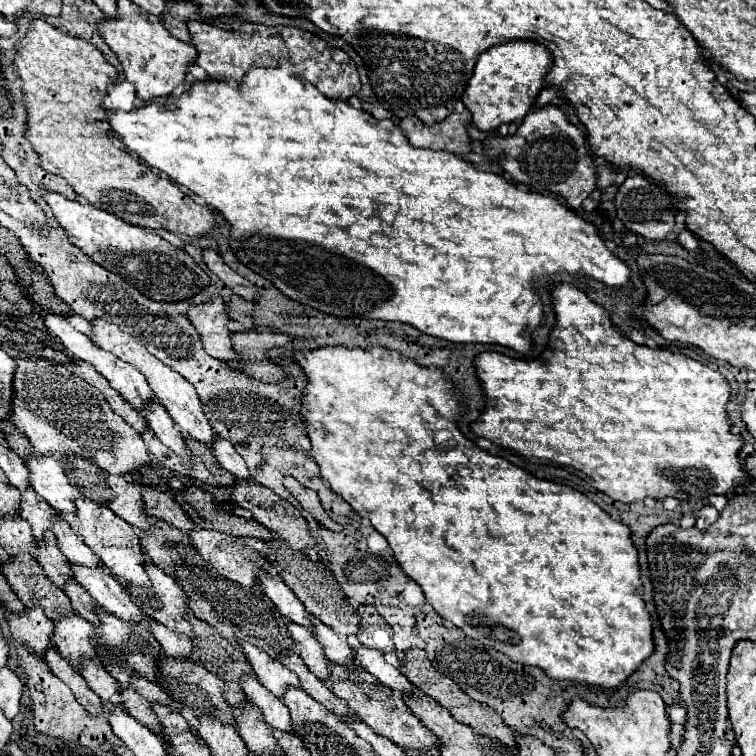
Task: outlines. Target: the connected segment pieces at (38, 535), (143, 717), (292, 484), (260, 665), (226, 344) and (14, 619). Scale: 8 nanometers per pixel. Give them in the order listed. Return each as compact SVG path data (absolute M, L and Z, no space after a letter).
M27 491L21 495L21 517L31 525L37 543L43 541L43 533L53 529L53 521L59 521L61 513L51 509L35 491Z
M121 687L121 697L123 697L123 707L139 721L145 723L149 727L149 731L153 731L155 735L163 735L163 725L161 721L155 717L155 711L151 709L153 703L149 699L145 699L141 693L135 691L135 687Z
M287 477L283 483L285 483L285 487L297 497L297 501L301 503L301 507L303 507L305 511L309 511L323 527L327 527L327 529L331 529L331 531L341 531L341 529L343 529L339 523L335 523L335 521L327 515L327 511L323 509L323 505L321 505L321 501L319 501L319 497L317 497L315 491L303 487L303 485L301 485L297 479L293 479L293 477Z
M241 641L241 647L243 647L243 653L247 655L253 671L257 673L261 685L265 685L275 697L281 699L285 695L287 687L301 689L299 677L293 671L289 671L285 665L281 665L277 659L269 657L265 651L257 649L251 643Z
M211 299L203 305L189 307L187 315L191 317L191 323L197 327L205 351L219 359L219 361L235 361L239 359L239 353L231 345L233 331L227 327L231 321L229 309L223 299Z
M25 609L25 615L15 615L15 613L7 613L9 619L9 627L11 627L11 635L25 645L27 649L31 649L35 655L39 655L41 659L45 659L45 651L53 645L53 621L45 617L45 613L41 609Z

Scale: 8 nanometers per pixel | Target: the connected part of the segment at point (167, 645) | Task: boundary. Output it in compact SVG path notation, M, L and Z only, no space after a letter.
M151 623L151 627L153 627L153 637L161 643L165 655L175 657L175 659L189 659L191 657L193 643L187 635L179 635L161 623Z

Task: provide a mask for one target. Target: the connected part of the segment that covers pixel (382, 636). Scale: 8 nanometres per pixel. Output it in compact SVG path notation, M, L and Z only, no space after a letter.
M363 605L359 607L359 615L361 615L361 625L365 625L357 639L369 647L369 649L377 649L381 653L395 653L395 645L391 641L393 637L393 627L375 611L373 605Z

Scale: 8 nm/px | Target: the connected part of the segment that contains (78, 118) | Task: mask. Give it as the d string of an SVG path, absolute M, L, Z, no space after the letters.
M33 19L27 37L17 43L15 69L17 75L23 79L25 105L29 113L27 139L39 153L45 171L65 177L85 201L107 213L117 215L129 225L139 225L147 229L165 229L187 237L205 237L217 229L215 215L207 205L197 205L175 183L169 183L167 177L161 177L151 167L135 159L131 153L123 151L121 147L115 147L109 131L97 137L97 123L101 123L105 117L105 107L101 105L101 99L107 97L107 91L115 83L119 71L103 59L103 53L99 53L95 45L79 37L71 37L43 19Z

